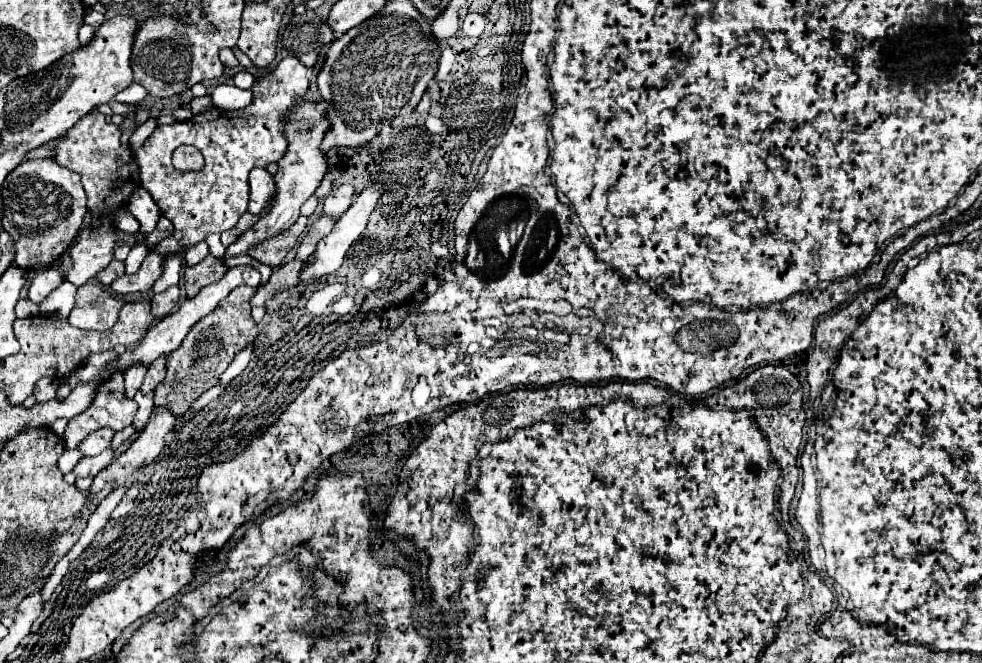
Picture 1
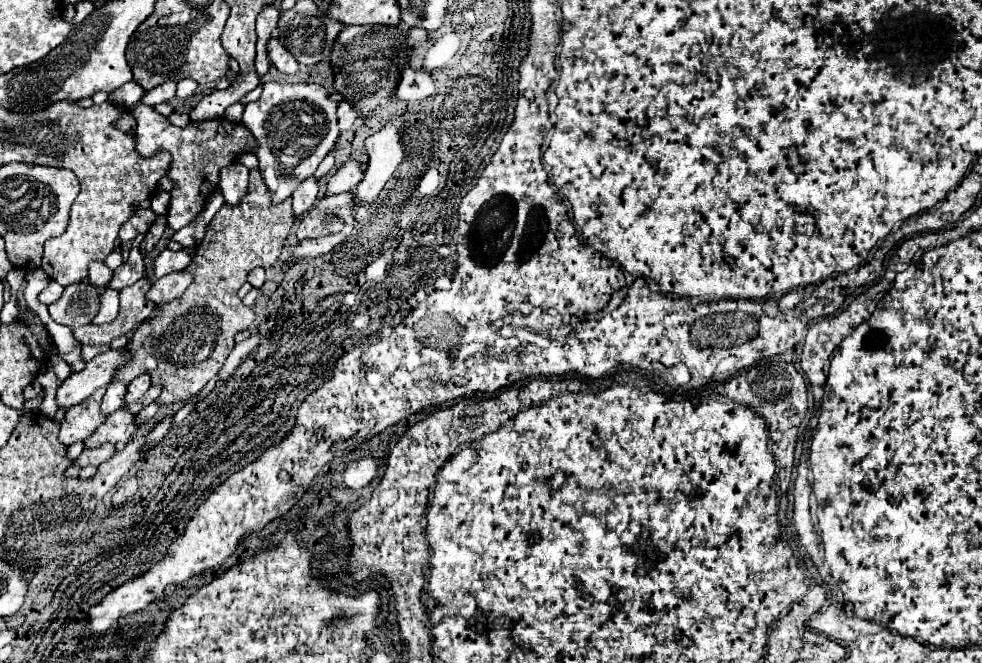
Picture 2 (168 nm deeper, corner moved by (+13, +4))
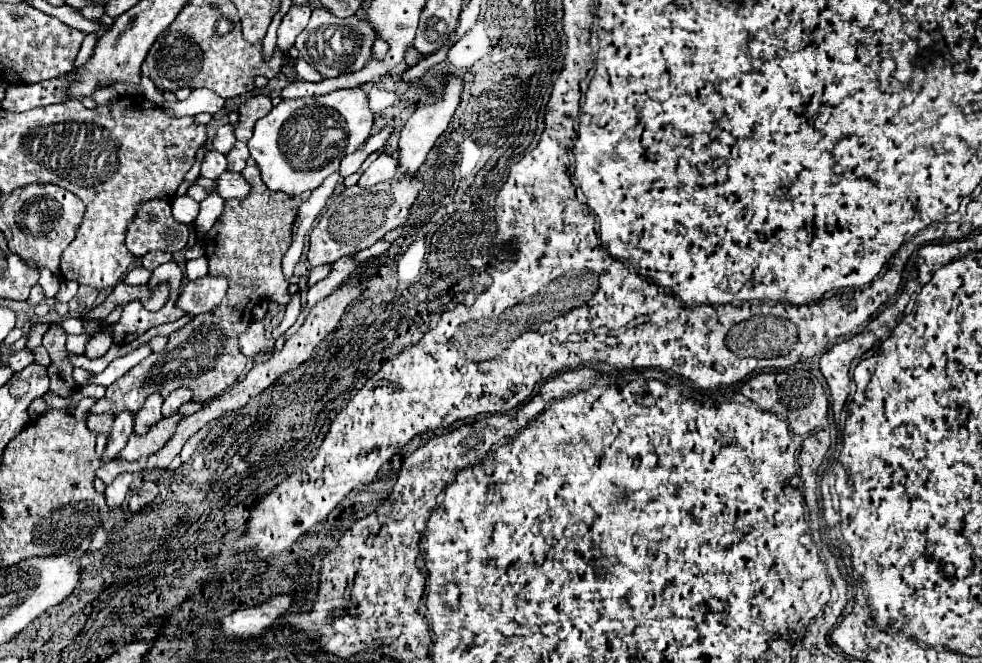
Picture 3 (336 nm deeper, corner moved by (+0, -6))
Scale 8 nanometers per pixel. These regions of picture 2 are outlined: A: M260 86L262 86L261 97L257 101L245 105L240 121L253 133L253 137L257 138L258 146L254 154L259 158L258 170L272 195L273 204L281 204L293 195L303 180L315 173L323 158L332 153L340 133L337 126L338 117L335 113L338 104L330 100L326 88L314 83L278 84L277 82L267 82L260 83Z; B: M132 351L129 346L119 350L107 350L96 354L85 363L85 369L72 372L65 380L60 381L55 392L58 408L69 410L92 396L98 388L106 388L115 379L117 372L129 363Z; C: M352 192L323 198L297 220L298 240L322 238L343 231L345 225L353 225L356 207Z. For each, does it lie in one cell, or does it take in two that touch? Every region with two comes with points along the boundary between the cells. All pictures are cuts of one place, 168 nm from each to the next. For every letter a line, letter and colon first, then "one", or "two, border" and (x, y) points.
A: one
B: one
C: one

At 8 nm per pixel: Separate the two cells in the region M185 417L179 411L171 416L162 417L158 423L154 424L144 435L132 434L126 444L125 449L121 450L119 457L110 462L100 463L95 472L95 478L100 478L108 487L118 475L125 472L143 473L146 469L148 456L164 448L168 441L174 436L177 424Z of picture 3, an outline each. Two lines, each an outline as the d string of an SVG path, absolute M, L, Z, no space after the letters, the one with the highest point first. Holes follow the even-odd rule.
M179 411L171 416L162 417L158 423L154 424L144 435L132 434L126 444L125 449L121 450L119 457L130 462L138 460L141 456L150 456L164 448L168 441L174 436L177 424L185 417Z
M141 456L140 459L132 462L118 457L113 461L100 463L95 472L95 478L100 478L106 487L108 487L108 485L112 484L112 481L118 477L118 475L125 472L143 473L146 469L147 461L148 458L146 456Z

